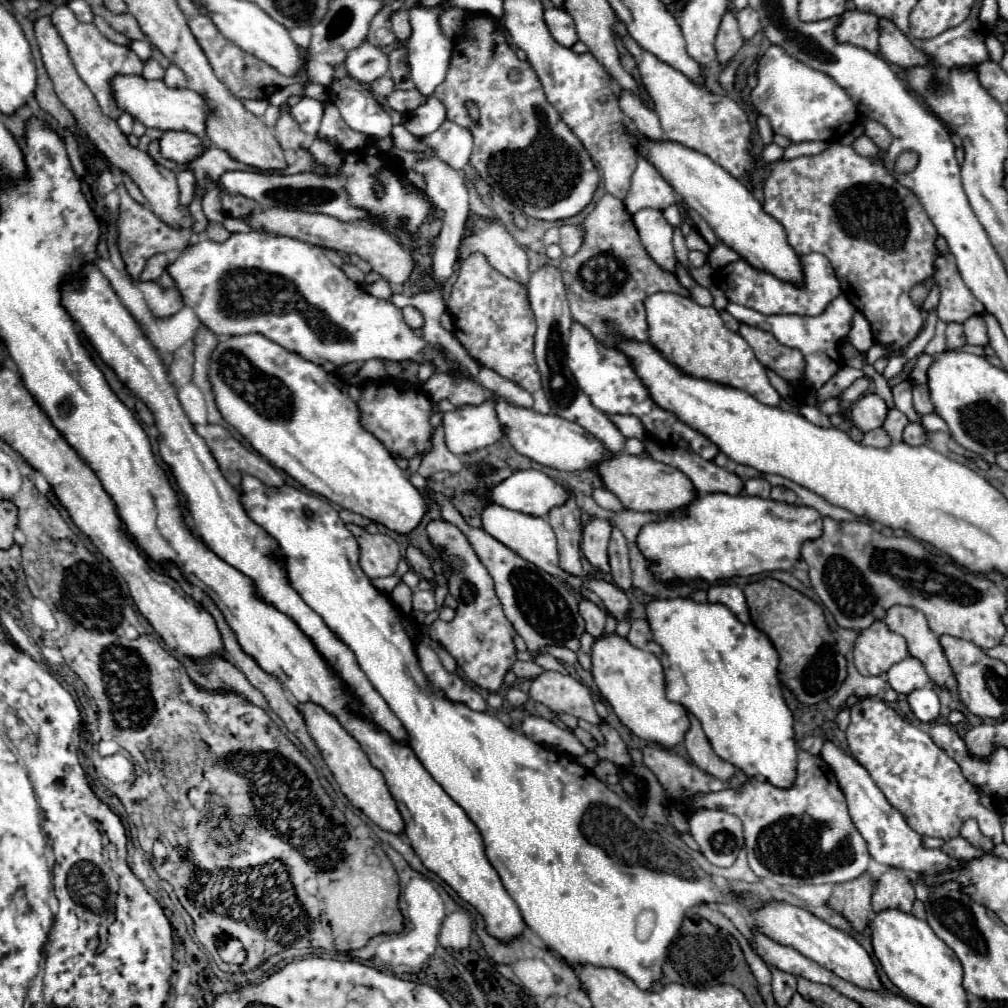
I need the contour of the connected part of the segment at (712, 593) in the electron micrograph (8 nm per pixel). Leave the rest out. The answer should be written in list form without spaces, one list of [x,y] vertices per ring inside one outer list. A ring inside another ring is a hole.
[[[713,584],[709,588],[709,602],[725,604],[741,622],[751,622],[743,590],[735,584]]]

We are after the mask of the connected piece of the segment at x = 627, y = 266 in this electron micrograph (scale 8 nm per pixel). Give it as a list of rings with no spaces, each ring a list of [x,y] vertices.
[[[605,194],[585,218],[583,228],[587,232],[581,250],[575,256],[561,260],[561,276],[569,296],[573,318],[591,330],[591,334],[605,346],[615,346],[617,340],[641,340],[649,338],[643,300],[655,292],[675,292],[689,296],[679,284],[675,274],[661,270],[645,252],[631,214],[623,202]]]

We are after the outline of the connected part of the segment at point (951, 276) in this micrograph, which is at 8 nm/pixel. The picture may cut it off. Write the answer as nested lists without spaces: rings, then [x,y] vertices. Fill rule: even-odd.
[[[943,236],[935,240],[937,258],[933,262],[933,282],[939,288],[941,300],[937,306],[937,316],[943,322],[965,322],[975,314],[983,314],[983,304],[971,294],[971,290],[961,280],[957,266],[953,262],[953,254],[947,250],[947,242]]]

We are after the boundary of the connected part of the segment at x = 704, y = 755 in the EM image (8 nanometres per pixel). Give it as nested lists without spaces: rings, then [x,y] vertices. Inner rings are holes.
[[[689,714],[689,720],[691,720],[691,728],[685,734],[685,748],[687,748],[687,754],[691,756],[691,760],[703,772],[707,772],[711,776],[715,776],[719,780],[731,780],[733,774],[735,774],[735,766],[729,764],[727,760],[721,760],[713,752],[713,748],[711,748],[709,740],[707,740],[699,720],[693,714]]]

